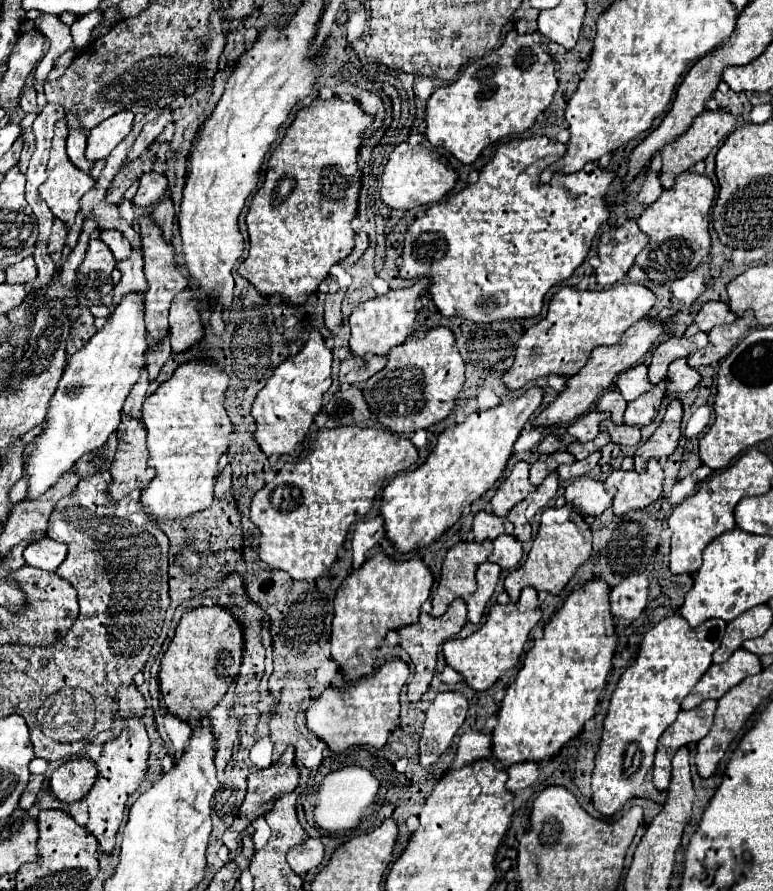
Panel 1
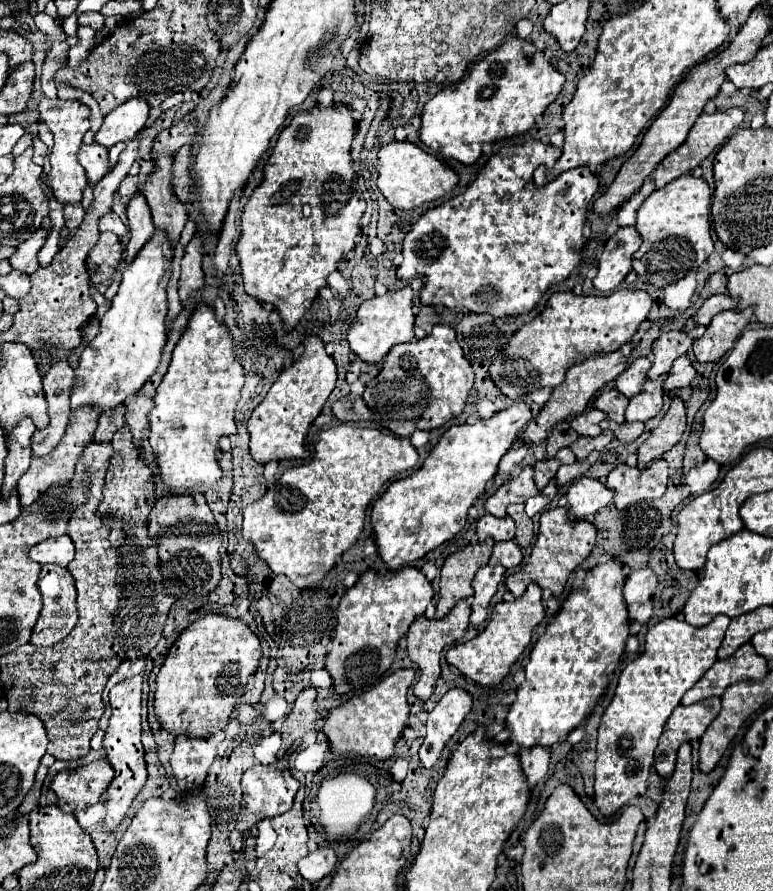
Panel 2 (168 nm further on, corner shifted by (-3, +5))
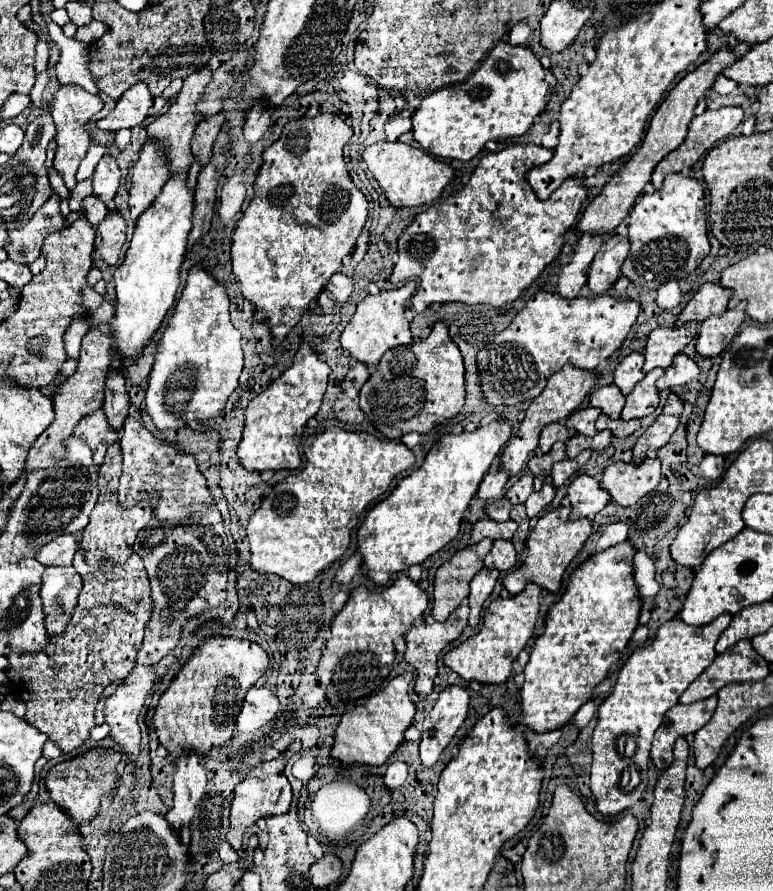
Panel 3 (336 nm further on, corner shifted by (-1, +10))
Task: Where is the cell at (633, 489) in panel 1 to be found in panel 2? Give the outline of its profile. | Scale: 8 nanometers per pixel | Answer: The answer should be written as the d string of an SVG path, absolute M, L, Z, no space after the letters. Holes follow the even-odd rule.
M655 460L649 468L639 470L631 468L627 464L619 464L615 470L607 476L607 488L615 492L615 506L627 508L629 504L635 504L639 500L659 498L665 494L667 488L667 462Z

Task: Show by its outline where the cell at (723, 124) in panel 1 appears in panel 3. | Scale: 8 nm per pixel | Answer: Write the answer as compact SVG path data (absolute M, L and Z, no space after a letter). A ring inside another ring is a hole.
M721 107L721 109L715 109L715 111L707 109L705 113L697 115L691 121L691 125L689 125L689 133L687 133L685 141L675 151L671 151L667 157L663 157L657 163L657 167L653 169L653 179L651 179L653 181L653 187L659 189L661 183L663 183L663 179L667 175L671 175L671 173L681 173L685 169L691 169L699 161L701 155L705 155L709 149L715 147L715 143L719 143L721 139L727 139L741 121L743 121L743 109L741 107Z

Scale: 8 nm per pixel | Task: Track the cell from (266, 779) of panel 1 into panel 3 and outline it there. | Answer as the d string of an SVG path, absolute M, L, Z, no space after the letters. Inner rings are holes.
M281 757L273 759L273 761L267 761L267 763L259 763L235 787L233 801L231 801L231 825L229 825L229 833L227 833L227 841L235 849L241 847L243 831L247 827L251 827L257 819L269 817L269 815L283 815L283 813L289 811L289 805L291 805L291 785L289 785L287 777L283 775L283 767L285 767L285 759L281 759Z

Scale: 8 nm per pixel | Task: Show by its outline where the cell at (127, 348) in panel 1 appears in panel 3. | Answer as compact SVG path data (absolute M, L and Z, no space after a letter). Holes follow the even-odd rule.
M177 173L163 185L153 205L137 219L125 261L115 271L117 307L107 333L111 339L111 363L135 363L141 359L147 343L153 339L175 301L179 287L179 269L185 259L193 213L193 195L187 191L185 183L187 175Z

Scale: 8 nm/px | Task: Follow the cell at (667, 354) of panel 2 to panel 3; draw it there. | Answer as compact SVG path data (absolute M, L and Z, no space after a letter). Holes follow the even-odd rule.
M685 323L683 327L657 327L649 333L647 337L647 347L645 347L645 365L643 371L649 373L655 367L667 369L677 353L681 353L693 339L697 337L697 323Z

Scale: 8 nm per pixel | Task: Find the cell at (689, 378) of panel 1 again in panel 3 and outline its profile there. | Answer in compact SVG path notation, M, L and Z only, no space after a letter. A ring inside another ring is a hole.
M679 353L673 359L671 367L665 371L665 375L657 381L657 387L659 387L659 391L681 387L681 385L693 381L697 375L699 375L699 367L695 365L695 361L689 359L685 353Z

